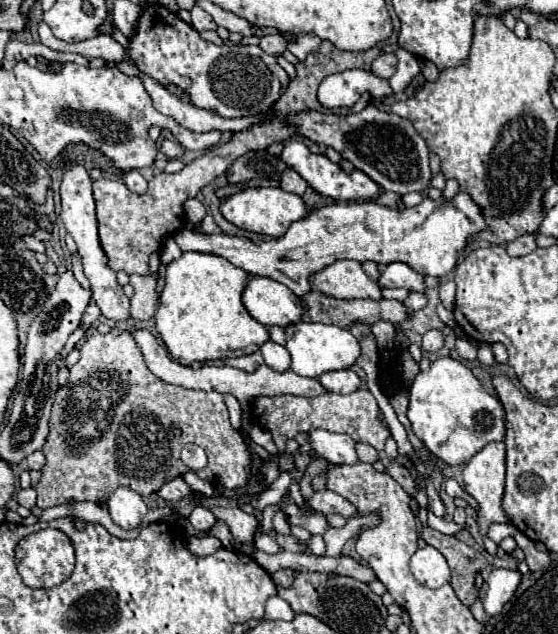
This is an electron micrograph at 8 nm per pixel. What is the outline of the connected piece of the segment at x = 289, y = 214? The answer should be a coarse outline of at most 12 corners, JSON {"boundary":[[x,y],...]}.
{"boundary":[[278,187],[226,197],[232,225],[282,237],[306,217],[302,197]]}

